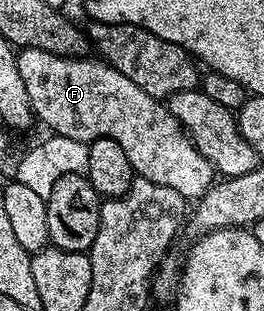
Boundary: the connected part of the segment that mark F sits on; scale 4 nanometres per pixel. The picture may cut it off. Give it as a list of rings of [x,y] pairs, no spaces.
[[[22,48],[17,52],[17,65],[19,74],[23,74],[23,86],[27,86],[27,92],[31,98],[36,119],[41,120],[50,129],[50,133],[67,139],[98,140],[99,138],[111,138],[123,146],[130,160],[134,173],[140,179],[150,180],[159,186],[171,186],[186,201],[193,202],[200,198],[208,188],[215,183],[215,169],[203,154],[194,146],[193,139],[186,134],[181,123],[169,113],[168,107],[162,101],[151,98],[127,74],[119,74],[100,58],[78,58],[75,56],[56,56],[44,53],[43,50]]]

